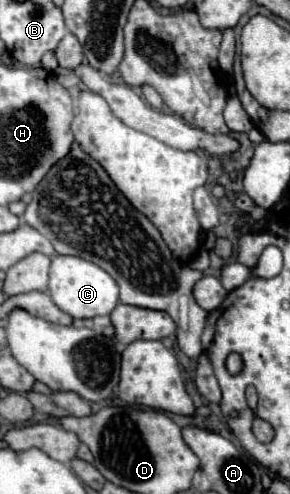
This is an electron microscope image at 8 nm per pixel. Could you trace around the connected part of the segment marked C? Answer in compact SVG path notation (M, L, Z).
M56 255L50 265L48 293L52 301L74 319L92 319L98 315L110 315L118 305L118 285L116 281L98 265L70 255Z

